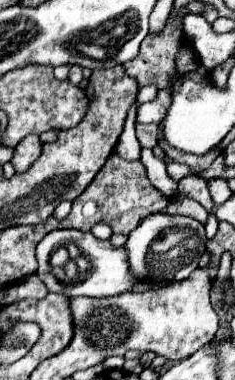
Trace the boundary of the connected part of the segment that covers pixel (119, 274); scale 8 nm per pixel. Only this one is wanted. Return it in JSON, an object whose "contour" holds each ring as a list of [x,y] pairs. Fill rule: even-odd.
{"contour":[[[54,230],[50,232],[46,238],[40,240],[38,248],[36,248],[36,258],[38,258],[38,276],[42,280],[46,280],[46,276],[50,274],[50,254],[62,246],[62,242],[74,242],[80,252],[90,260],[92,268],[88,270],[88,278],[86,278],[86,288],[82,290],[82,296],[90,296],[90,298],[106,298],[106,296],[118,296],[124,292],[142,292],[152,288],[150,280],[134,276],[128,272],[128,252],[124,246],[114,248],[110,240],[98,240],[92,232],[82,232],[82,230]],[[94,282],[94,284],[92,284]]]}

